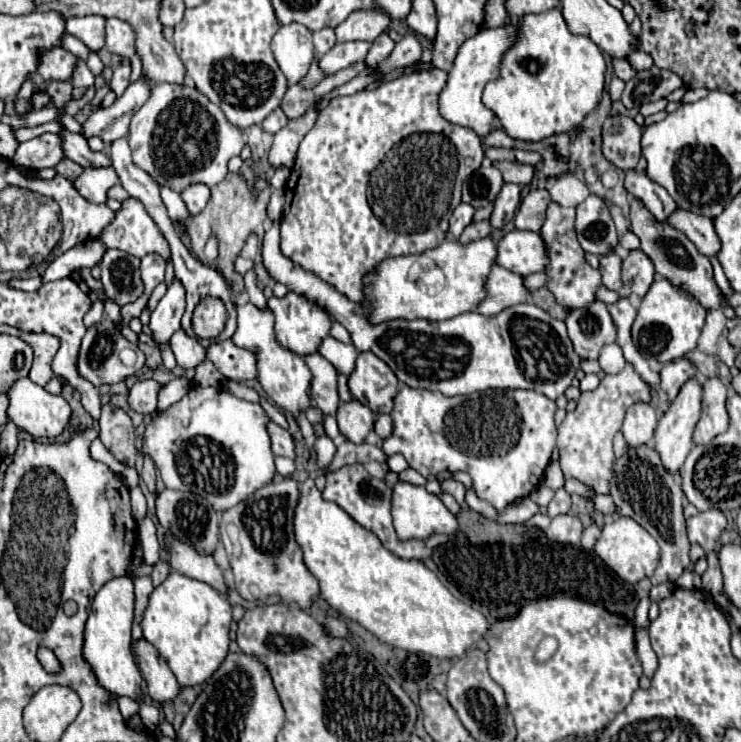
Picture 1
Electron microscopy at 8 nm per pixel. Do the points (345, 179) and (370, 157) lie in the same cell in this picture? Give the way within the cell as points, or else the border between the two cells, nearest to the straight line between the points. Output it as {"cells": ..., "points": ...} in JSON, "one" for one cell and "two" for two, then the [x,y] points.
{"cells":"one","points":[[355,166]]}

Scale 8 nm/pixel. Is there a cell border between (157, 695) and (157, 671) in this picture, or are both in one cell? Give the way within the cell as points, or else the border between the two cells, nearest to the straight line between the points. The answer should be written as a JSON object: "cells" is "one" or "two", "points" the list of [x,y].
{"cells":"one","points":[[159,683]]}

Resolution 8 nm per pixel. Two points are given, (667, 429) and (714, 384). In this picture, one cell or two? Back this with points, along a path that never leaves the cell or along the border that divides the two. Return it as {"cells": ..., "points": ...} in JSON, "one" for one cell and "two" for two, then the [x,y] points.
{"cells":"two","points":[[696,445],[696,443],[693,441],[692,436],[702,413],[703,381]]}

